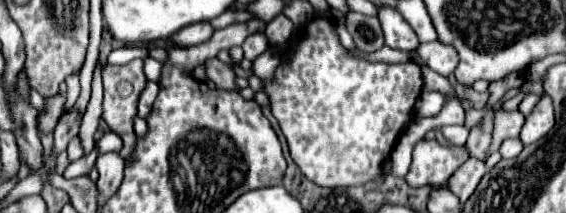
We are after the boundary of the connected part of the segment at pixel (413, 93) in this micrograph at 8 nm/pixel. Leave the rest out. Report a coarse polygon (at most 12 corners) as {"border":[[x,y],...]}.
{"border":[[315,20],[263,80],[311,182],[383,174],[423,86]]}

